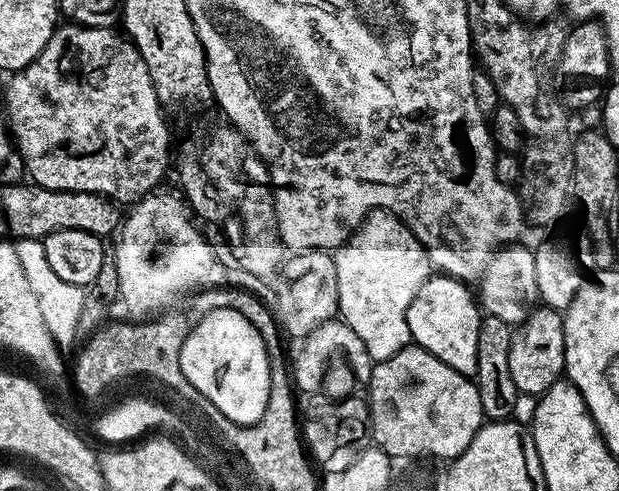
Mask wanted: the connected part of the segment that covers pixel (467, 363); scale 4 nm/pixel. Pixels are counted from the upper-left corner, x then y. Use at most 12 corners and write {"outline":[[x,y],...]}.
{"outline":[[433,274],[407,310],[410,339],[476,374],[483,313],[469,283]]}

